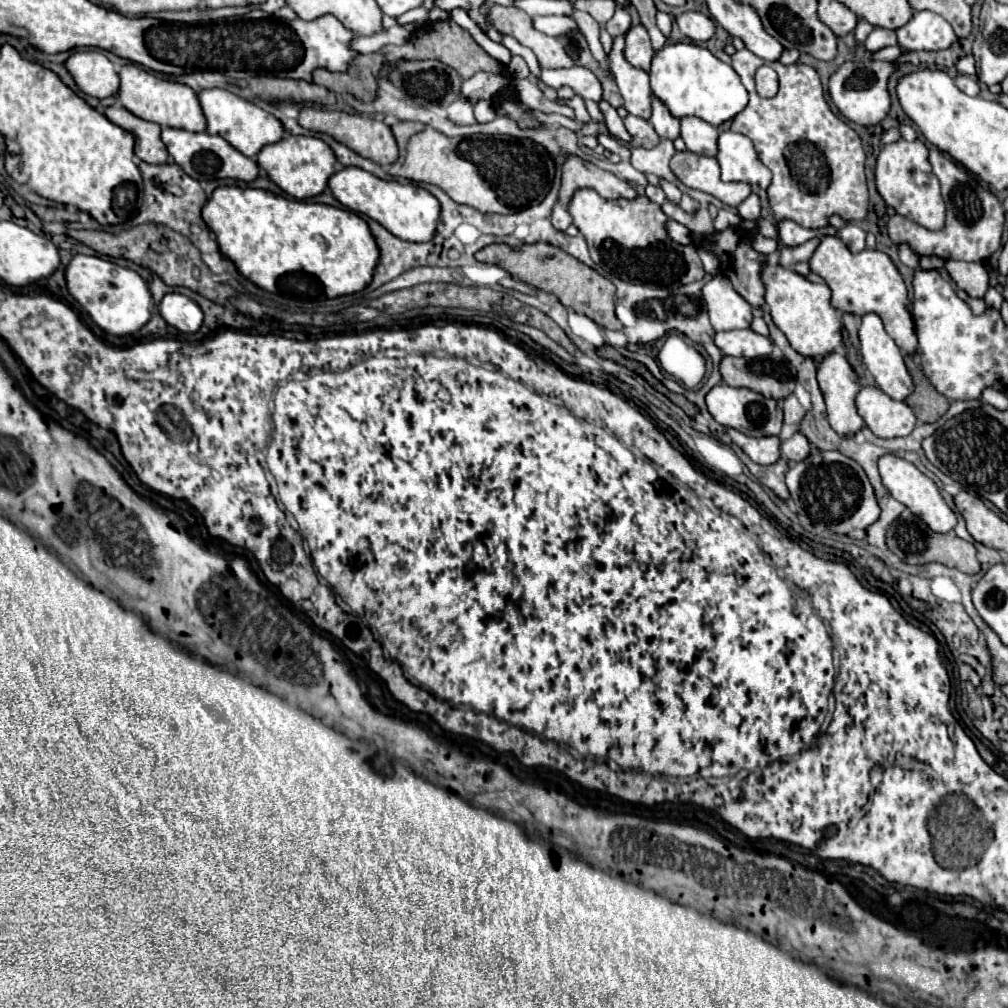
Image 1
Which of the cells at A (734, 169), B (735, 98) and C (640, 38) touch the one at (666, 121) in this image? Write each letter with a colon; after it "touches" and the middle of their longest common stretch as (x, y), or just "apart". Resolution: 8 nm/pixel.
A: apart
B: touches (666, 106)
C: apart

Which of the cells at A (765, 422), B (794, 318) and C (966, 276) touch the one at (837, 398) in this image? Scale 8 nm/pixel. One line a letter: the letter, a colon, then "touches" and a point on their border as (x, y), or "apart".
A: apart
B: touches (828, 354)
C: apart

